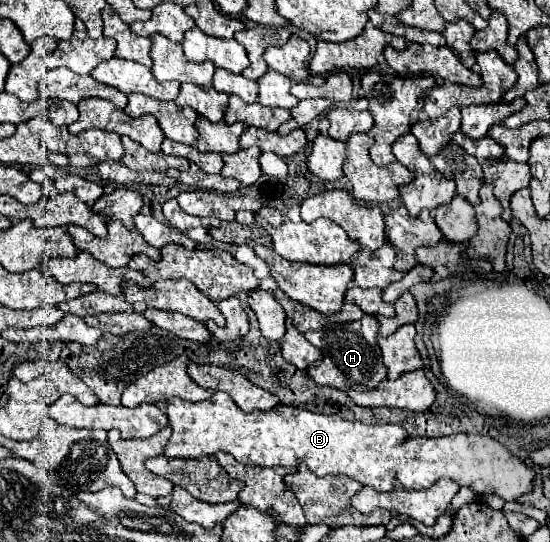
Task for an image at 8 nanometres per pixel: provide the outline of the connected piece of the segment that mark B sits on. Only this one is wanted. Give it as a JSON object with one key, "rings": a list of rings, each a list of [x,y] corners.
{"rings":[[[218,391],[206,401],[190,403],[182,399],[170,399],[168,401],[168,423],[172,427],[172,437],[168,445],[164,447],[164,457],[168,459],[196,459],[202,455],[214,455],[218,451],[230,453],[234,459],[240,463],[248,465],[262,465],[262,467],[274,467],[274,465],[286,465],[286,467],[296,467],[296,465],[306,465],[314,475],[346,475],[364,487],[372,487],[374,491],[386,493],[390,489],[414,489],[420,491],[420,487],[428,489],[432,487],[438,479],[446,477],[456,481],[460,487],[470,487],[478,495],[498,495],[504,501],[516,501],[520,495],[532,491],[532,479],[534,471],[526,467],[518,457],[514,457],[504,445],[490,437],[482,435],[448,435],[448,437],[410,437],[402,427],[396,425],[364,425],[358,421],[346,421],[340,419],[338,415],[322,415],[322,413],[312,413],[306,409],[298,407],[286,407],[278,405],[272,411],[254,411],[254,413],[244,413],[228,393]]]}

